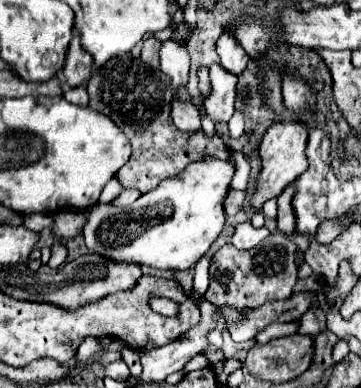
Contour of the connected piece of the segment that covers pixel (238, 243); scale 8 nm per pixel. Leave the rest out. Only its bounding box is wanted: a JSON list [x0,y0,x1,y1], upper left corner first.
[232,221,270,249]

